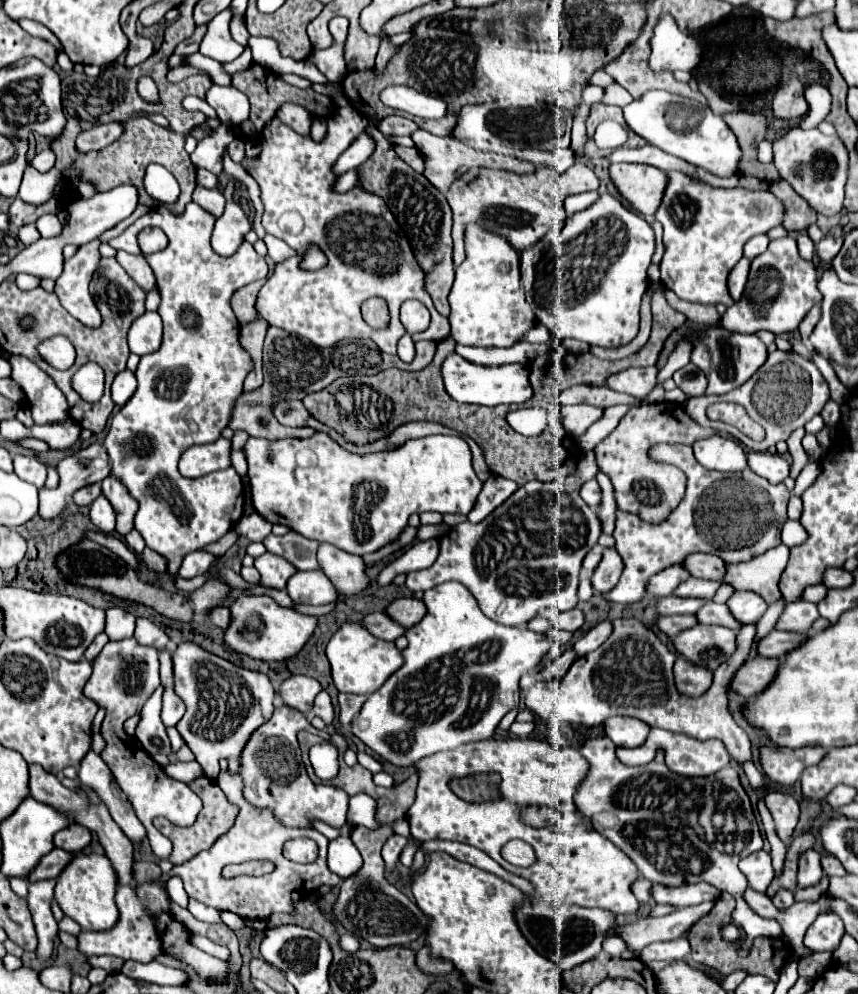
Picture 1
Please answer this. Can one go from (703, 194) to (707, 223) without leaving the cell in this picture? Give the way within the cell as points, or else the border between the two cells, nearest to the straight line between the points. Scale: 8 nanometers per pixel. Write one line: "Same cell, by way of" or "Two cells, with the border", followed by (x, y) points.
Same cell, by way of (706, 209)

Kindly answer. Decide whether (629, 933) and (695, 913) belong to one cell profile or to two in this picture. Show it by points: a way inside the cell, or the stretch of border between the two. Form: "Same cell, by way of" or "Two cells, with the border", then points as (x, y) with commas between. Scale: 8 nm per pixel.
Same cell, by way of (662, 927)

